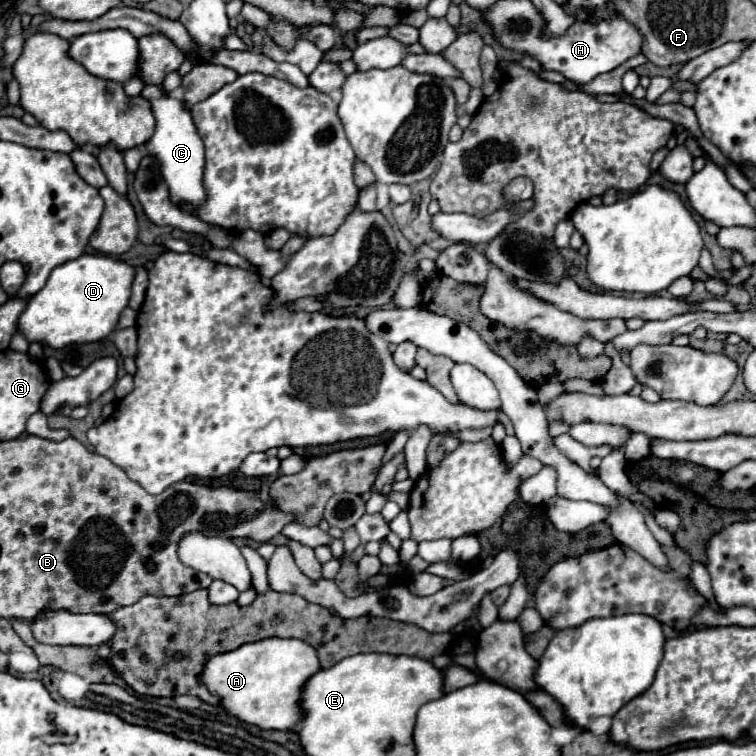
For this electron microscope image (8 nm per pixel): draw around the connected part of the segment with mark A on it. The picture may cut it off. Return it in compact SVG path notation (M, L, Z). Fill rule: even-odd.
M266 638L244 644L228 654L212 656L200 680L214 696L220 696L220 706L226 708L230 716L264 730L290 730L304 720L300 706L302 690L318 670L318 652L308 642L298 638Z

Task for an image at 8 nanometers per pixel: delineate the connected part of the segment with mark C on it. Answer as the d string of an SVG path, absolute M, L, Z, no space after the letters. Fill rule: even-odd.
M144 84L142 98L146 98L152 106L156 118L156 130L152 138L144 144L148 156L160 164L160 174L168 186L170 200L176 206L190 204L192 208L200 208L206 202L206 188L204 188L204 142L194 126L192 114L186 108L184 100L168 94L160 84Z

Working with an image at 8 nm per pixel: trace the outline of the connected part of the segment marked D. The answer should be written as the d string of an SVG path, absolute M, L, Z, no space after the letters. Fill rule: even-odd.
M82 254L72 262L64 262L52 270L46 286L32 296L28 308L20 316L20 330L26 334L28 340L44 342L52 348L64 348L68 344L84 344L84 342L98 342L110 336L116 330L118 318L122 310L128 306L132 294L136 268L126 264L124 260L114 260L104 254Z

